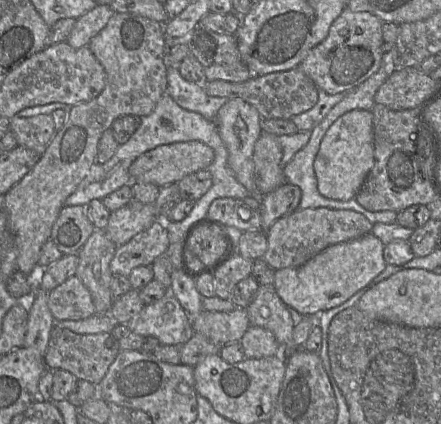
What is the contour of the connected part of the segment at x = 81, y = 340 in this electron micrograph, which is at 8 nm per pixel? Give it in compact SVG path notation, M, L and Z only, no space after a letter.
M54 324L43 354L43 361L51 370L65 370L78 380L85 380L98 386L120 351L118 340L110 333L82 335Z

